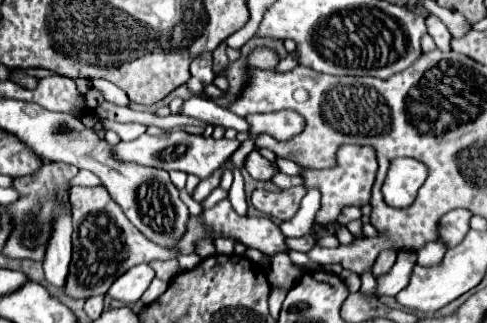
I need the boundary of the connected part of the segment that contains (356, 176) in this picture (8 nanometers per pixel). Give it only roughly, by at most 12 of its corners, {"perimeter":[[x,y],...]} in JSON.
{"perimeter":[[343,146],[337,166],[303,170],[323,206],[315,222],[335,222],[343,206],[369,204],[375,150]]}

